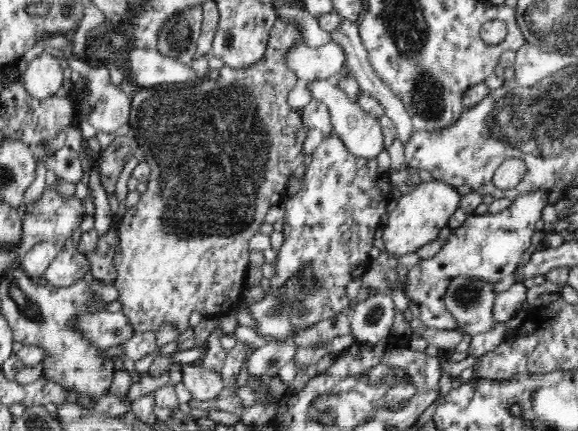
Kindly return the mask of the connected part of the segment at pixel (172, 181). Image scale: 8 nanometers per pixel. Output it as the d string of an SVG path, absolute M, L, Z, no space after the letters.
M276 20L274 25L272 26L270 37L267 45L267 52L265 52L265 56L259 64L255 66L249 66L248 69L233 69L229 66L224 66L220 70L220 76L217 80L210 80L208 78L202 80L201 82L196 82L193 86L166 86L166 85L157 85L155 88L144 89L144 88L135 88L133 90L133 94L129 94L129 99L132 100L132 109L130 113L129 124L131 125L131 131L134 135L140 150L144 153L144 157L146 158L146 162L151 169L151 174L149 176L149 180L147 182L148 188L144 194L141 194L141 199L138 204L135 204L133 208L129 208L123 218L121 218L122 223L120 224L118 234L120 238L120 249L121 254L115 258L115 269L117 269L117 274L114 276L113 286L115 286L117 290L117 300L121 301L121 312L127 316L131 325L133 325L133 329L135 329L135 333L139 334L139 332L147 332L147 330L152 330L152 332L158 332L157 328L159 326L163 326L163 322L171 322L171 324L175 324L177 328L179 328L180 334L185 332L185 329L190 326L190 314L193 311L197 311L197 313L202 314L203 318L209 317L212 314L226 314L229 312L235 313L239 306L245 304L245 298L243 297L243 292L245 286L247 286L246 282L246 274L249 263L249 253L250 253L250 238L253 235L256 235L259 231L259 226L265 222L265 215L268 213L269 209L277 205L280 201L287 198L287 180L289 180L289 176L293 175L297 166L301 166L303 162L305 162L305 152L303 152L304 141L306 140L308 129L304 126L303 120L301 117L300 111L295 111L288 103L288 97L291 93L291 90L296 86L299 82L298 77L295 75L295 72L292 72L288 69L288 65L286 64L286 55L290 52L290 48L293 46L297 46L297 44L301 43L301 29L294 28L293 25L289 25L289 23L285 23L285 21Z

